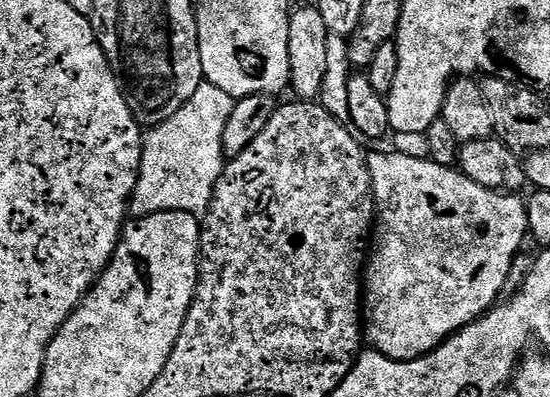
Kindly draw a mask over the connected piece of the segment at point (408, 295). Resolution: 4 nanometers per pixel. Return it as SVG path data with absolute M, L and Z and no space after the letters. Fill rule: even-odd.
M389 152L389 154L369 153L367 160L368 171L372 177L372 191L376 197L377 219L374 223L374 237L370 242L370 253L367 255L362 275L362 298L366 303L366 338L367 341L368 338L372 341L369 343L379 354L385 354L386 357L399 362L409 362L424 357L425 354L435 350L445 338L487 314L501 297L499 294L504 284L508 284L512 276L512 261L521 253L520 245L523 244L524 238L526 240L529 237L526 202L523 197L520 199L520 196L512 192L482 188L482 184L474 184L474 180L461 174L459 169L436 164L428 158L415 158Z

